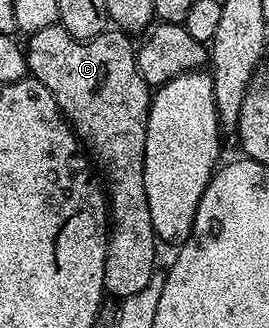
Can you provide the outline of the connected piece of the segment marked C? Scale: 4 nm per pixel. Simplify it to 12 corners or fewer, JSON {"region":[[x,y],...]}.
{"region":[[122,30],[25,40],[109,201],[103,287],[157,270],[143,177],[153,92]]}

